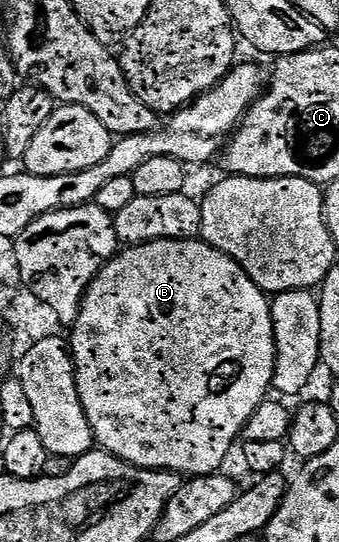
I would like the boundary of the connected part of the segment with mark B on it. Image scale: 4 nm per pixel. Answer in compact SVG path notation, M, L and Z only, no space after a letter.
M156 240L150 244L134 244L118 251L102 268L101 273L89 284L81 299L79 318L71 326L73 337L67 343L73 353L75 378L79 390L79 402L87 414L87 422L93 431L94 441L104 451L133 464L139 470L176 472L185 478L211 476L222 471L221 463L229 456L233 443L244 433L251 414L270 395L275 370L275 338L271 322L270 297L227 254L206 244L204 240Z

